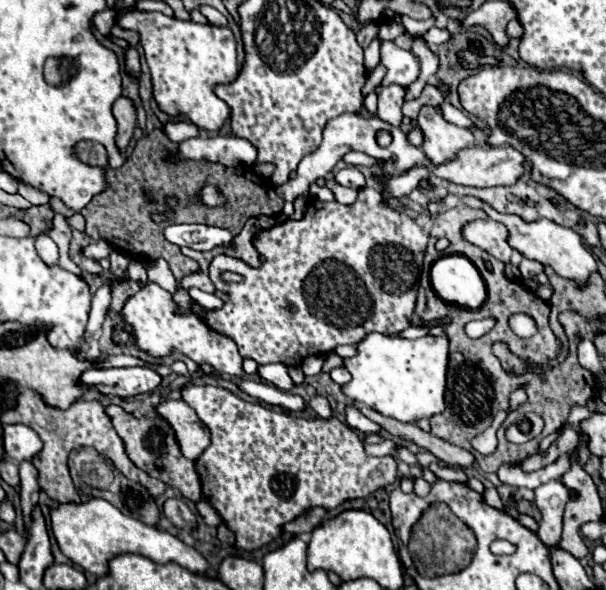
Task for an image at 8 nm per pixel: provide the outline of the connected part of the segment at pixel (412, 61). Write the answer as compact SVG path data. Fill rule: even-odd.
M380 40L380 62L386 66L386 76L382 84L408 86L418 78L420 66L412 52L398 48L394 42Z

